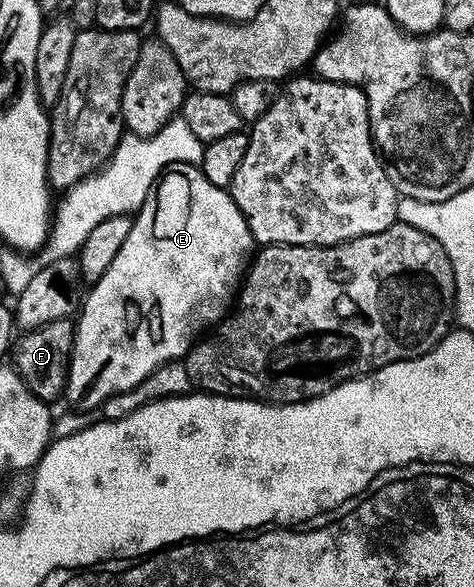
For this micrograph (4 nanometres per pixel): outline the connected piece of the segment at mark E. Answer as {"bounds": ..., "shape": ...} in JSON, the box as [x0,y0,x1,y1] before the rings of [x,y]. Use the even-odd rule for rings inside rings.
{"bounds":[63,163,254,411],"shape":[[[173,163],[166,167],[161,178],[157,180],[149,198],[146,199],[141,210],[136,212],[131,225],[131,233],[127,233],[127,241],[123,241],[119,253],[115,253],[111,265],[107,265],[103,277],[99,277],[99,281],[88,288],[89,296],[86,299],[84,296],[83,302],[80,304],[79,314],[76,316],[73,328],[73,348],[69,354],[69,372],[67,373],[67,381],[63,392],[64,398],[66,400],[69,398],[73,402],[70,404],[75,405],[78,411],[97,411],[101,403],[107,401],[113,395],[135,389],[135,385],[139,385],[139,381],[143,381],[143,377],[147,377],[147,373],[159,369],[159,365],[180,360],[188,355],[189,348],[193,346],[198,338],[197,331],[203,330],[204,327],[210,326],[209,328],[212,328],[226,318],[227,312],[230,310],[231,304],[234,302],[245,278],[254,251],[253,234],[250,233],[243,213],[235,205],[233,196],[229,194],[226,188],[211,185],[211,181],[207,181],[207,177],[202,173],[200,166],[192,163]]]}

